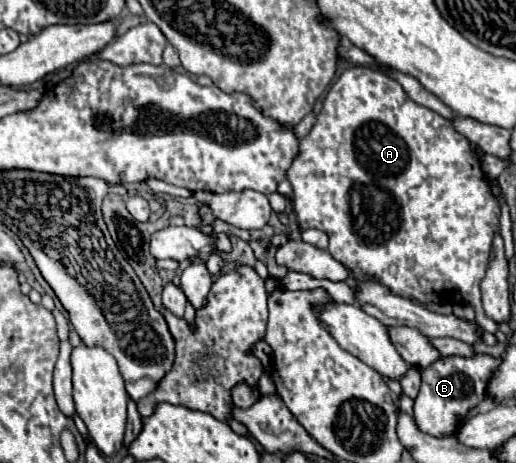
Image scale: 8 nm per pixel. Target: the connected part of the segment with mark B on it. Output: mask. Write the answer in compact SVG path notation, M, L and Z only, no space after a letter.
M474 354L470 358L462 356L448 356L436 360L422 370L422 386L414 400L414 420L416 426L430 436L448 436L456 432L458 416L464 418L470 408L478 406L486 398L486 386L500 362L488 354Z

